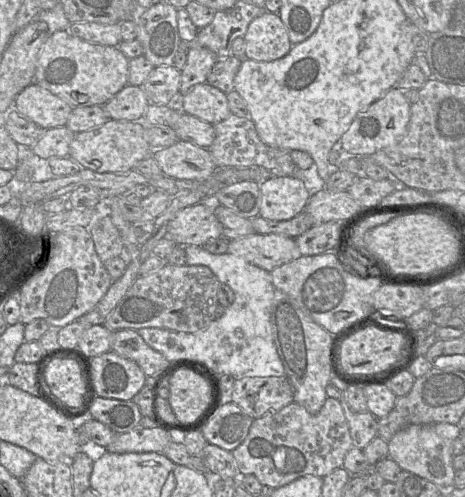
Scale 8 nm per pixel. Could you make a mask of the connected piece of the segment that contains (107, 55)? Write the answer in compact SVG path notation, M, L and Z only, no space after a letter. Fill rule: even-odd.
M59 30L47 38L40 50L34 83L48 89L72 108L104 105L128 85L129 60L117 46L88 42L67 30Z

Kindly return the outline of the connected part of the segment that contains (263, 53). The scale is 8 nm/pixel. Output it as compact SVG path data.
M268 11L250 23L244 39L245 58L260 62L281 59L293 46L280 15Z

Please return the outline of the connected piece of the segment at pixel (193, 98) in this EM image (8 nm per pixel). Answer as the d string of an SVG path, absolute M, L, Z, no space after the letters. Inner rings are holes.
M207 83L197 84L183 95L180 110L213 125L231 115L227 94Z

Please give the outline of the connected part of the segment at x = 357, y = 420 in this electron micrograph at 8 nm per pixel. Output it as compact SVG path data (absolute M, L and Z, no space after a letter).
M342 393L340 402L349 425L353 447L365 448L377 436L378 419L369 411L352 411L345 400L345 393Z

